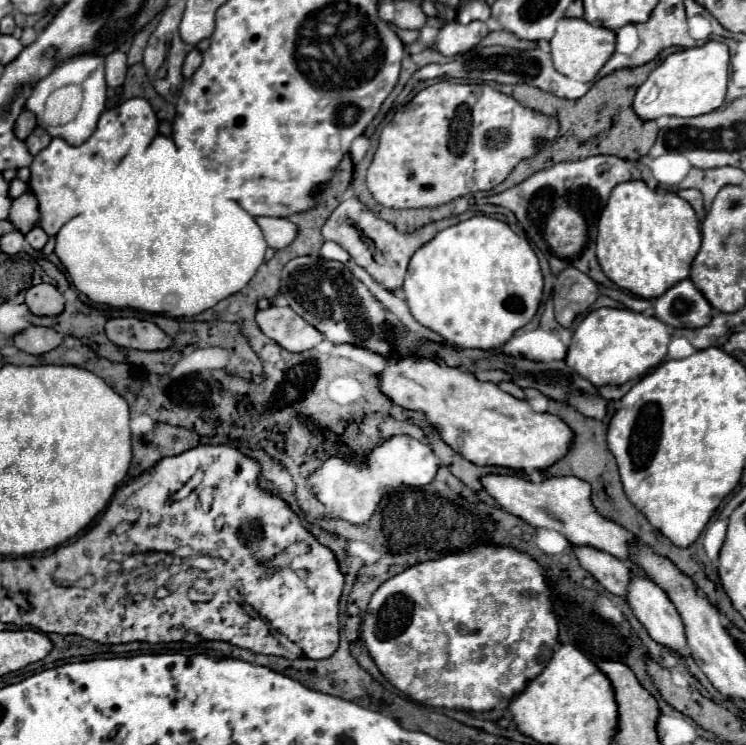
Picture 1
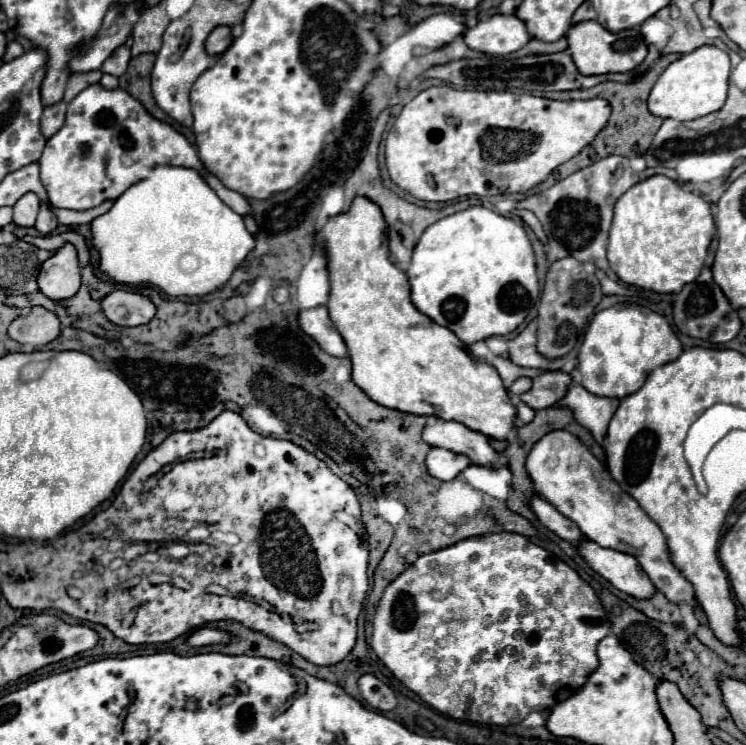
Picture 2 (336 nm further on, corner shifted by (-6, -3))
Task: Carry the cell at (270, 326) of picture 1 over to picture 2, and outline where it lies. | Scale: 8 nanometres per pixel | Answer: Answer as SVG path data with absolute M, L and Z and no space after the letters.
M317 306L317 308L311 308L311 310L301 310L297 314L297 324L327 354L337 356L337 358L347 356L347 346L345 346L341 334L337 332L337 328L333 326L333 322L331 322L329 312L327 312L325 306Z

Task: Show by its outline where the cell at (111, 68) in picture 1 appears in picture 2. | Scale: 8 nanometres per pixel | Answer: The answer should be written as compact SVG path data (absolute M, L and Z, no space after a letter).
M119 46L119 48L117 48L117 50L103 62L101 72L119 78L121 74L125 74L129 60L131 60L131 52L129 52L129 48L127 48L127 46Z

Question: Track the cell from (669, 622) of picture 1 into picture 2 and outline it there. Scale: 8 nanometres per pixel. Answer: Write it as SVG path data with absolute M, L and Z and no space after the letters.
M591 540L579 544L579 554L585 558L585 562L589 562L589 566L597 574L609 580L617 590L637 600L653 598L655 586L633 556L611 548L601 548Z

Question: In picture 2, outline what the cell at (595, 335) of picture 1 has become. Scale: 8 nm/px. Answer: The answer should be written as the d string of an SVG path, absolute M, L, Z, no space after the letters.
M615 304L597 312L589 322L577 356L577 372L581 376L581 386L591 394L621 400L637 392L651 370L677 360L681 352L677 334L661 314L639 306Z

